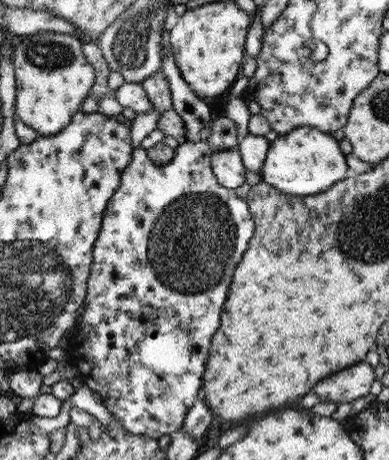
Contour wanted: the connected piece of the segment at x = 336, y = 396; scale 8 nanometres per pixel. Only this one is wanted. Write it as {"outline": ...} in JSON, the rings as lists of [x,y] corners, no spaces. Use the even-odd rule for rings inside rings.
{"outline":[[[361,362],[327,377],[325,381],[321,381],[321,385],[317,385],[317,389],[313,389],[313,393],[321,402],[333,401],[348,406],[353,399],[367,395],[373,381],[373,367],[369,363]]]}

